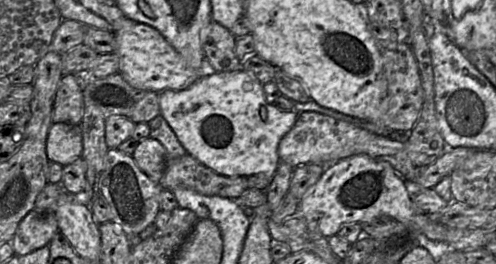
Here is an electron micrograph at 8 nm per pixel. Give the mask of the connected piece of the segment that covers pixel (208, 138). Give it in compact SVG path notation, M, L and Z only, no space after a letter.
M205 69L205 74L189 87L160 92L159 106L160 115L186 152L228 177L263 173L273 178L280 162L279 142L298 117L294 110L282 111L275 103L268 103L263 84L242 69L219 73Z

